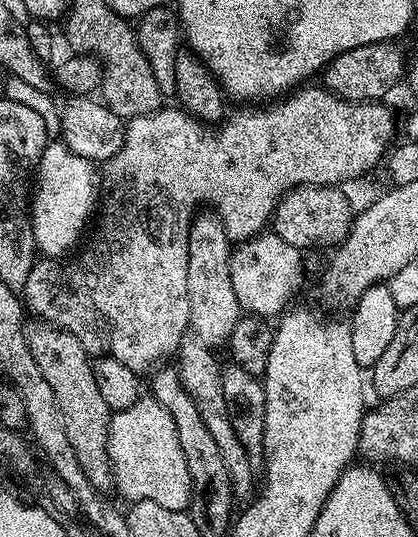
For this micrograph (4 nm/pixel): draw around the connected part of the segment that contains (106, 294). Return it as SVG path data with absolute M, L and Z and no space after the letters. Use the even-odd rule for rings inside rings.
M314 86L303 87L301 90L279 99L277 102L271 103L267 107L270 108L267 112L238 112L223 128L218 128L215 132L210 129L213 128L210 126L202 128L203 125L197 119L178 106L166 108L163 112L156 113L157 111L155 111L153 114L145 116L130 116L128 120L130 125L126 124L124 128L125 136L122 148L105 165L106 177L103 178L102 182L100 180L101 187L102 184L106 187L106 193L102 192L100 196L102 217L98 220L98 233L91 238L90 248L84 249L79 256L74 254L63 260L42 258L34 263L32 270L28 274L28 282L21 290L29 315L31 312L34 318L39 321L60 328L77 338L86 347L87 353L91 357L110 356L116 362L124 362L124 366L128 366L133 372L139 374L149 373L155 366L161 365L165 361L162 360L165 356L173 357L178 349L183 347L184 339L182 340L182 335L187 335L190 325L190 307L188 306L188 254L190 251L188 250L188 234L190 233L190 223L193 222L196 215L194 207L197 204L206 203L210 207L207 209L216 213L218 220L222 224L222 229L226 232L227 240L241 242L259 235L265 229L262 227L265 224L267 227L271 223L274 211L278 209L278 203L293 188L299 186L342 186L345 185L345 180L354 180L357 176L372 171L378 163L378 167L383 163L384 157L391 147L390 139L394 136L394 116L385 108L385 103L347 102L333 93L327 92L323 87L310 87Z

